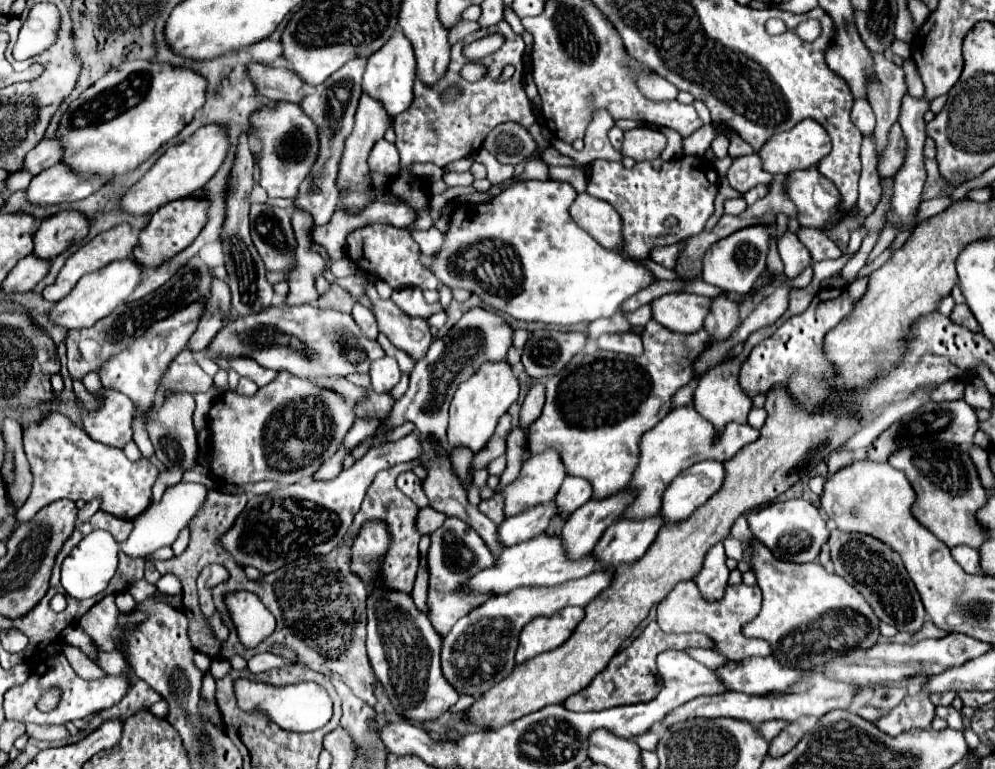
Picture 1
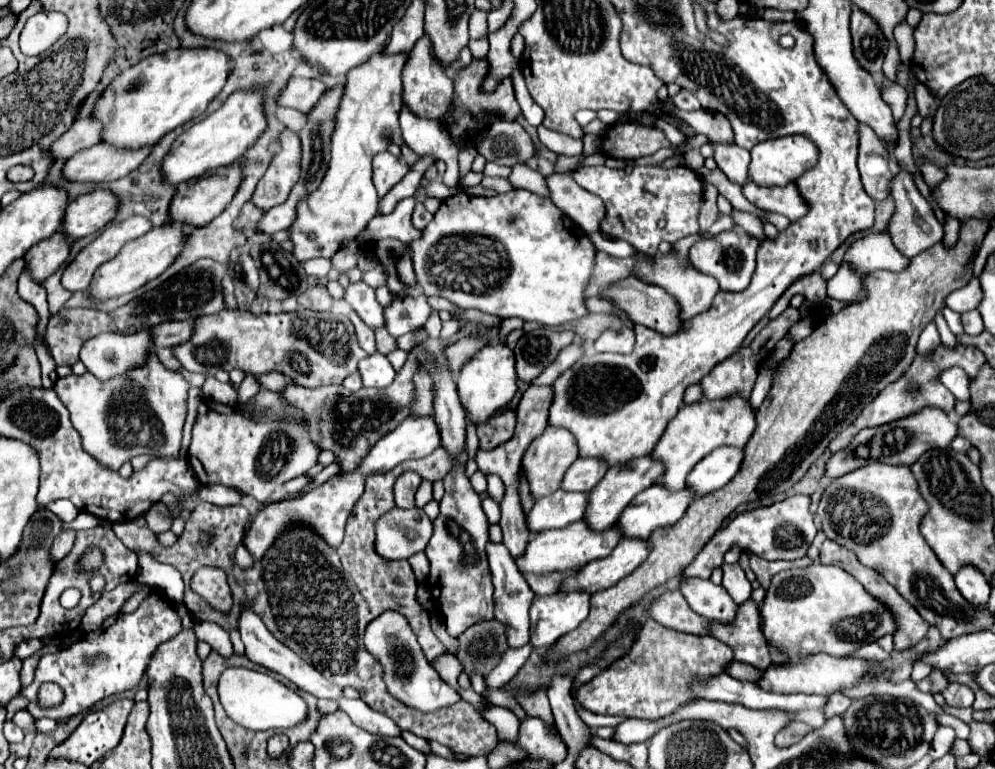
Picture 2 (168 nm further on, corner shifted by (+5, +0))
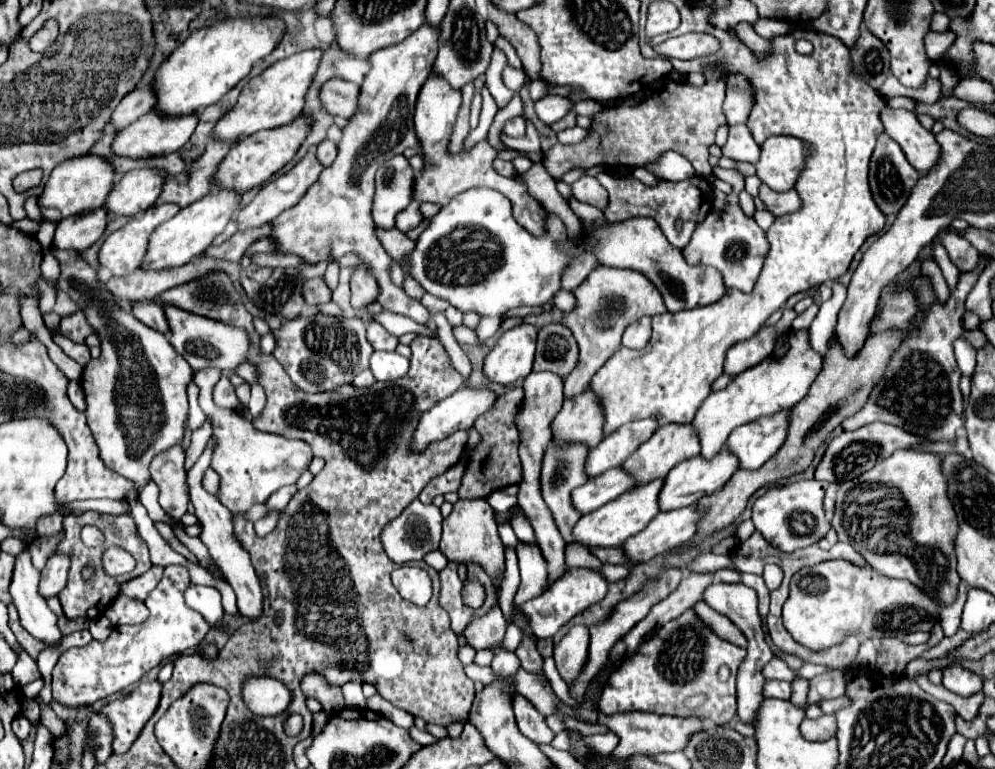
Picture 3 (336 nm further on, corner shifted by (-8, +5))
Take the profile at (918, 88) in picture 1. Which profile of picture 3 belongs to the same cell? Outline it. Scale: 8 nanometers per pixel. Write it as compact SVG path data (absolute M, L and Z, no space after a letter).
M954 231L943 232L940 234L940 238L947 250L949 259L951 259L951 263L961 273L971 273L971 271L977 269L979 253L977 253L977 249L973 249L973 245L967 239L963 239L961 235L955 235Z

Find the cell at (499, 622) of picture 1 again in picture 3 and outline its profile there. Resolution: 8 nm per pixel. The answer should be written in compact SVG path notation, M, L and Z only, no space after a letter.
M693 507L659 513L643 531L625 541L625 555L633 563L647 563L665 549L673 549L689 541L697 533L697 523L705 517Z

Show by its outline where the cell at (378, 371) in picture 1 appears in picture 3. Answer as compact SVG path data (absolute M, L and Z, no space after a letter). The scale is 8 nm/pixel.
M375 351L371 355L371 371L377 381L391 381L399 379L409 371L409 359L401 357L399 353L389 351Z

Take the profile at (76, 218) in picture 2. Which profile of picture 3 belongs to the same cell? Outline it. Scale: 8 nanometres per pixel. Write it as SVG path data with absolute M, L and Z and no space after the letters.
M133 169L115 183L109 193L105 207L111 215L137 215L155 205L161 189L165 185L165 173L161 169Z

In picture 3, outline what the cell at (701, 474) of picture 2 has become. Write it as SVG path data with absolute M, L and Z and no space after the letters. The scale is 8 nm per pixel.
M781 409L771 417L745 423L729 435L727 447L737 455L741 469L757 469L777 453L787 437L789 417L791 411Z

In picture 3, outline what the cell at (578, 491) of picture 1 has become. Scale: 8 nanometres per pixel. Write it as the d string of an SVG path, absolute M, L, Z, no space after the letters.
M647 417L641 421L621 425L611 435L603 437L603 441L589 451L589 457L585 463L585 473L589 477L597 477L597 475L605 473L607 469L623 465L623 461L639 445L649 441L655 431L657 431L657 419L655 417Z

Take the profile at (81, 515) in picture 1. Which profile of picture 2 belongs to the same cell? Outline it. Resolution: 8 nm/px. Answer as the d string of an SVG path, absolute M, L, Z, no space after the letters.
M64 530L60 532L60 536L56 536L56 542L52 544L52 560L58 562L62 560L74 546L74 540L76 540L76 530Z

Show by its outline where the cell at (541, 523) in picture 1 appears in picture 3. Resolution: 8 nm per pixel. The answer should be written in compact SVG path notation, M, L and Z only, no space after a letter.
M615 467L615 469L601 473L599 477L593 477L583 487L573 491L571 501L573 501L573 507L585 515L613 501L615 497L619 497L633 485L635 485L633 477L623 467Z

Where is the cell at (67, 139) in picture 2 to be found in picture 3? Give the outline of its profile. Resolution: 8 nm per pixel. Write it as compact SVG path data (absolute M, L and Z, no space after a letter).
M145 85L135 89L133 93L129 93L113 111L113 117L109 121L111 127L115 127L117 131L121 131L123 127L131 125L133 121L137 121L141 115L149 113L153 107L157 105L157 95L153 91L153 85Z

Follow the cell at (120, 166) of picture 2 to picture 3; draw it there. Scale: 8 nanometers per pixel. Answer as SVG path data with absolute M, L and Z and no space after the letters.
M151 111L143 117L139 117L135 123L131 123L129 127L125 127L123 131L119 131L119 135L113 141L113 151L117 155L125 155L125 157L153 157L153 155L167 155L171 151L181 149L189 137L193 135L195 127L197 127L197 115L185 115L185 117L167 117L161 115L157 111Z

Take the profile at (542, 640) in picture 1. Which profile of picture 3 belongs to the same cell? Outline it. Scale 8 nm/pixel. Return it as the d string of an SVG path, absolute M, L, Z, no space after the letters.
M569 569L565 575L561 575L541 597L535 597L527 603L523 603L519 609L529 619L529 627L535 637L547 639L553 637L571 617L579 615L593 603L599 603L607 593L607 581L601 573L591 569Z

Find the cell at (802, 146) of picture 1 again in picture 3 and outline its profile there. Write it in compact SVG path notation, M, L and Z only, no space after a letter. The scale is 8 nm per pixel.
M789 135L769 137L761 145L761 159L757 161L757 177L773 191L793 189L805 161L805 145Z

